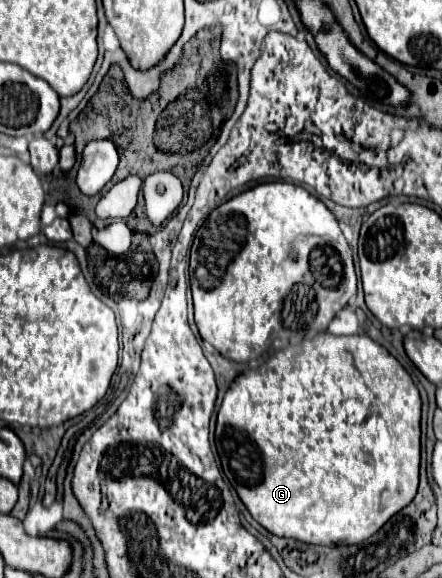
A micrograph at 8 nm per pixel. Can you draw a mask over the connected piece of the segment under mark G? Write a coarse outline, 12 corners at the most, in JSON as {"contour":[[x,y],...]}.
{"contour":[[327,331],[233,379],[223,473],[277,537],[369,539],[419,485],[421,397]]}

